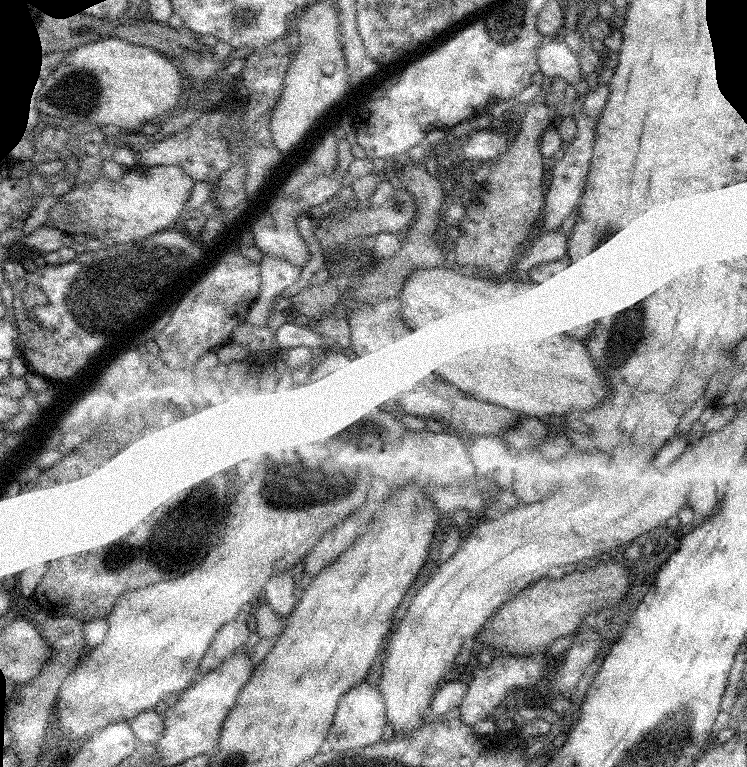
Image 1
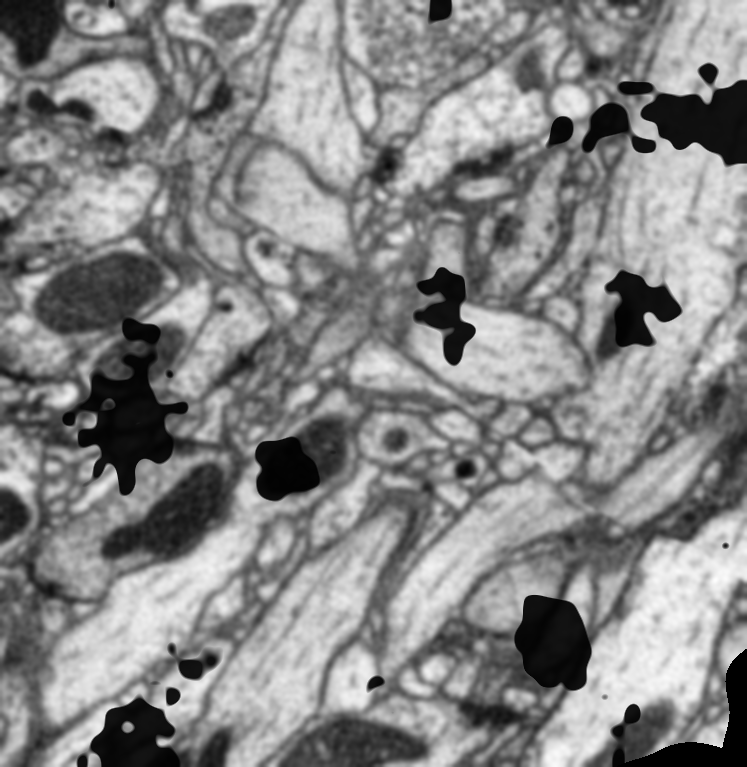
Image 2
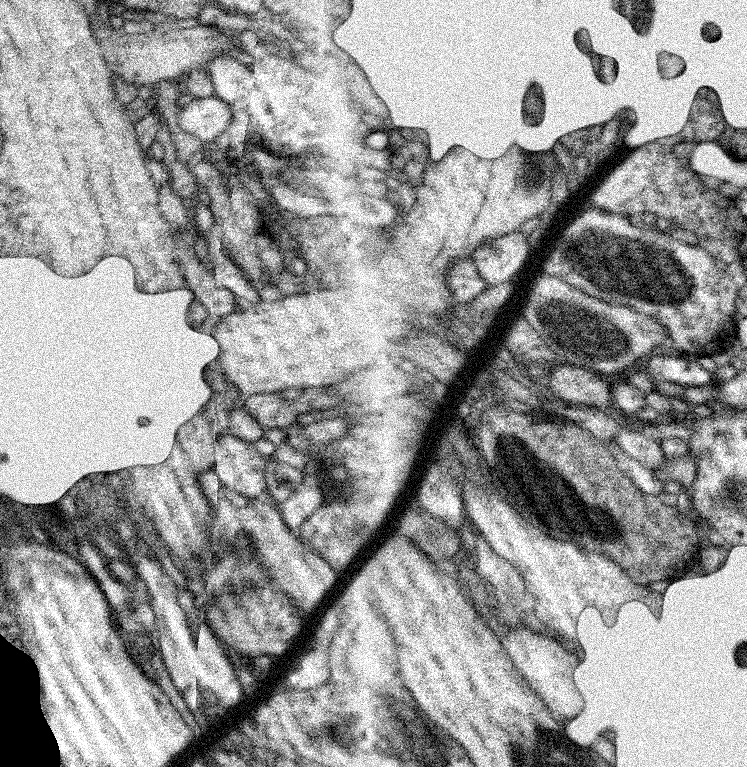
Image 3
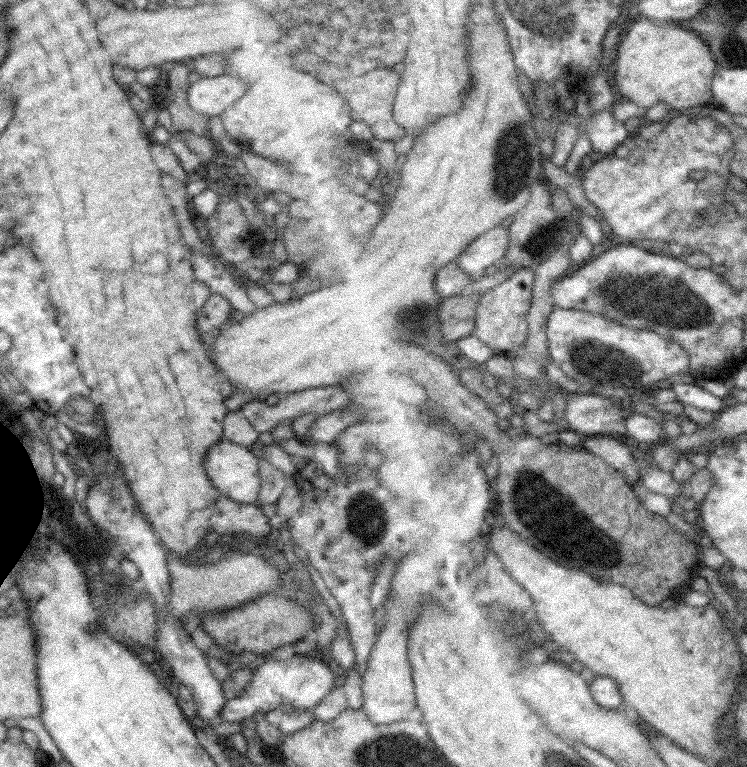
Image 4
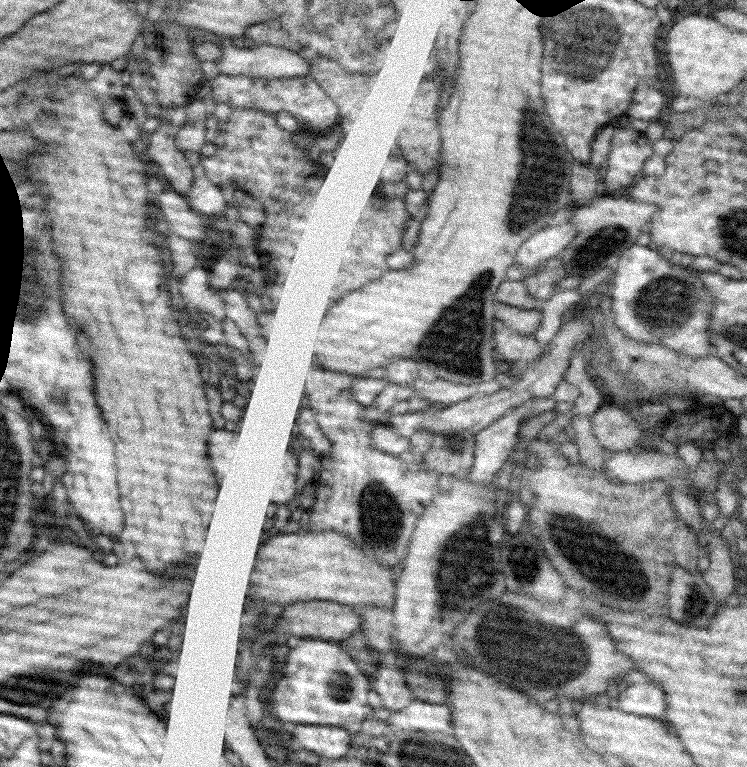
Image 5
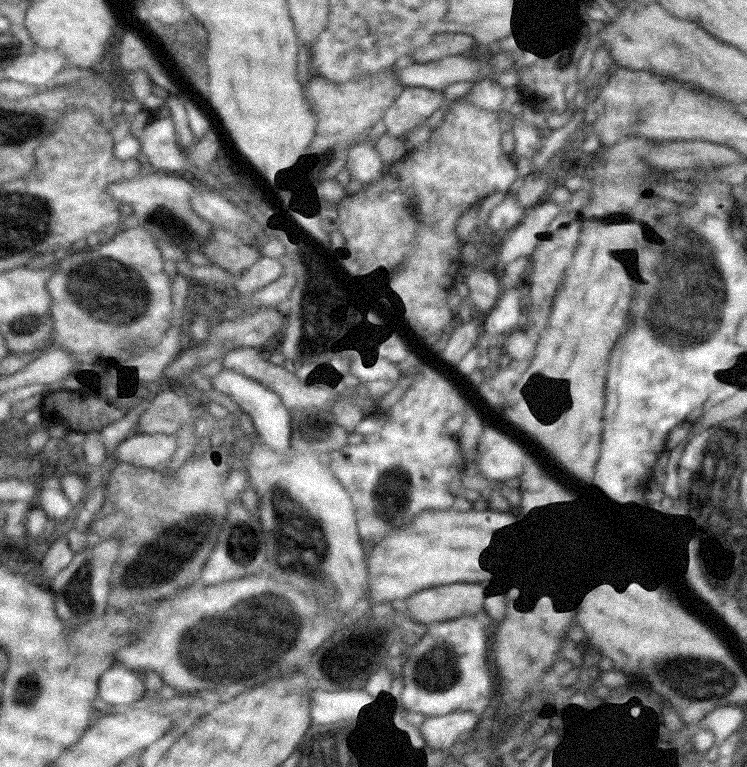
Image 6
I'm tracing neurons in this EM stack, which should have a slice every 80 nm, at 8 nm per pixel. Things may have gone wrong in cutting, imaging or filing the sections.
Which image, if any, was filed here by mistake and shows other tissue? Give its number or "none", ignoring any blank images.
none

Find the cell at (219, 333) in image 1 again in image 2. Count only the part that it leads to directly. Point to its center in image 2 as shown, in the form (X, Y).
(240, 319)

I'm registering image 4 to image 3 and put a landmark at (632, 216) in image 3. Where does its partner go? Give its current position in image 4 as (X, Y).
(646, 245)

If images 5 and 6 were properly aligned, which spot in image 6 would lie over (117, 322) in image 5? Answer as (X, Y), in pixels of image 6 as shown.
(591, 343)

